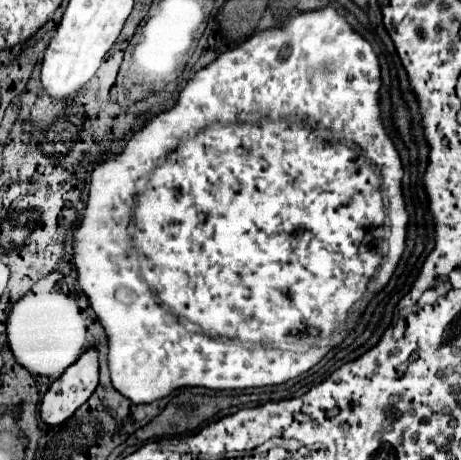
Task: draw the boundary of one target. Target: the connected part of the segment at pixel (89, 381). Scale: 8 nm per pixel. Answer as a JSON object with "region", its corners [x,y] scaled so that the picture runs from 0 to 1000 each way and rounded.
{"region":[[[189,761],[176,778],[150,796],[132,822],[124,822],[98,852],[85,887],[85,909],[102,926],[128,926],[145,917],[171,883],[180,883],[206,852],[215,830],[210,765]]]}

